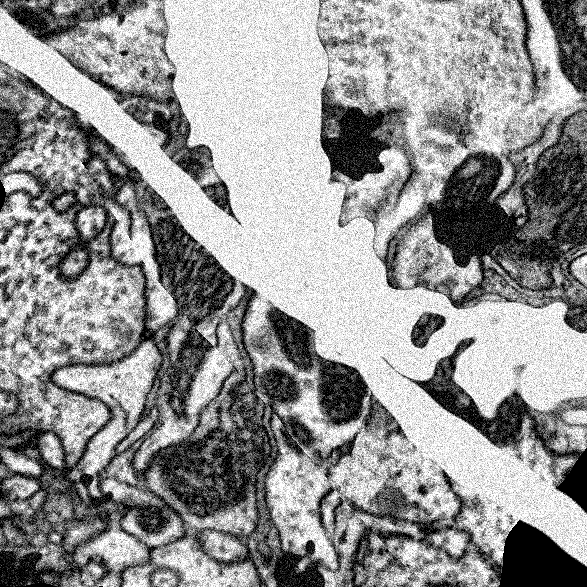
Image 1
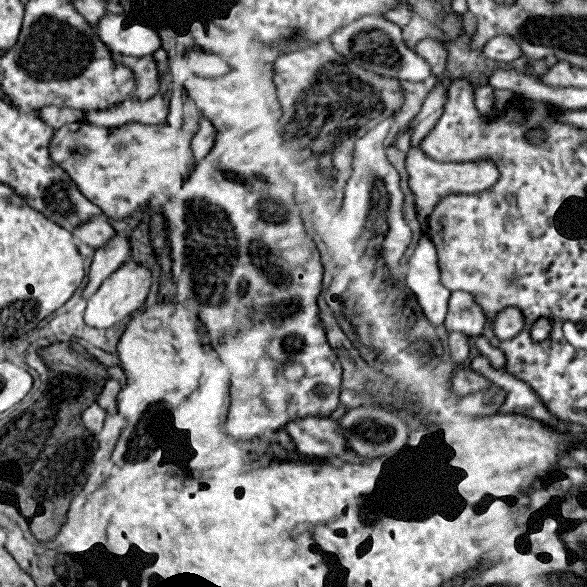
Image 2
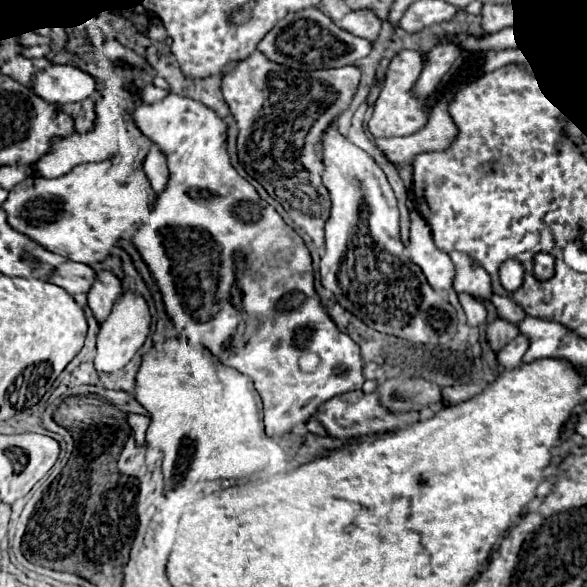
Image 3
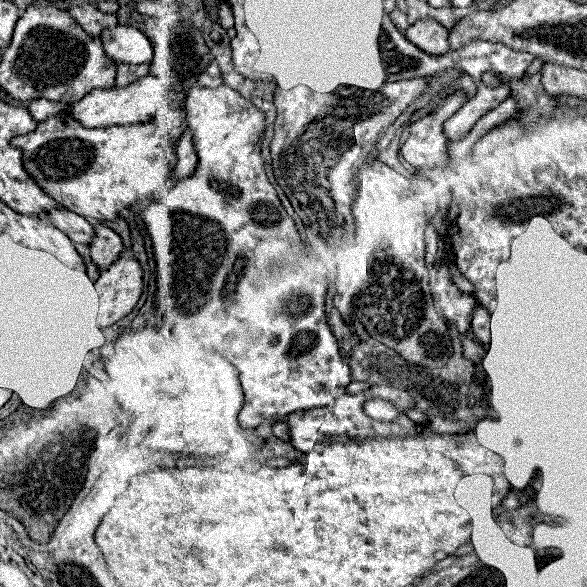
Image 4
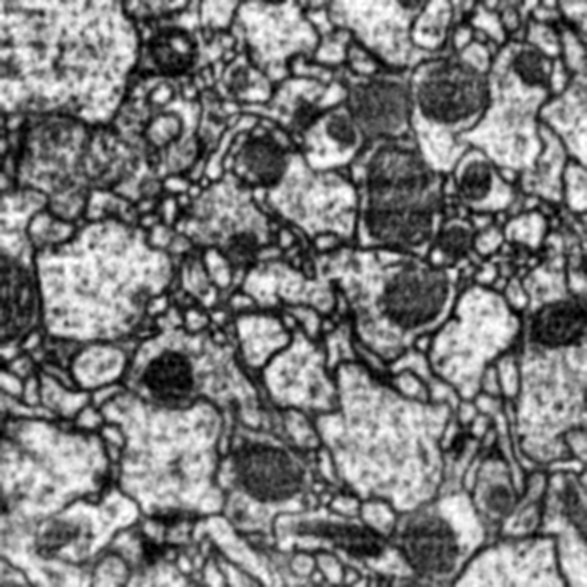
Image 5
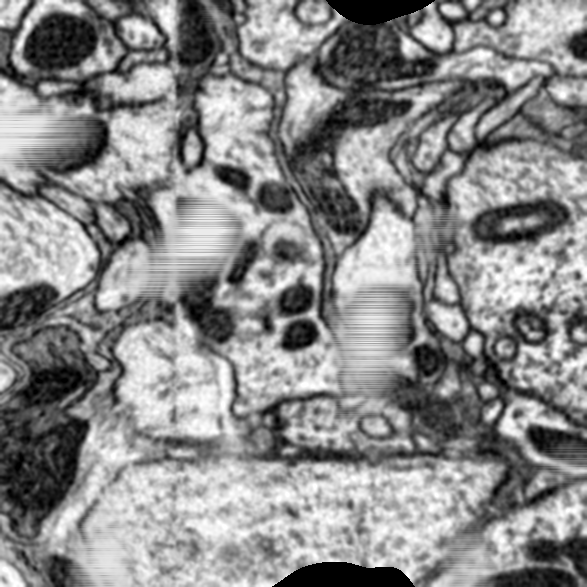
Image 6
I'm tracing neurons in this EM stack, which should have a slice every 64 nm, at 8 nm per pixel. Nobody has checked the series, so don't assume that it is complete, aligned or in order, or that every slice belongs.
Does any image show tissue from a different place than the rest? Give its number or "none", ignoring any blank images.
5

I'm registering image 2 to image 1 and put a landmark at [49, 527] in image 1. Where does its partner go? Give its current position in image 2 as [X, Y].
[468, 15]

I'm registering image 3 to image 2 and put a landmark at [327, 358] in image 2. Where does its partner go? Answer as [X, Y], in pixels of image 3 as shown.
[337, 340]

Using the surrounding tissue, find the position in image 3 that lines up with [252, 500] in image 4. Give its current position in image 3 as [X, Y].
[302, 499]

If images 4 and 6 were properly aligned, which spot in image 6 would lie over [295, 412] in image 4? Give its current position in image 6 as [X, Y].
[288, 405]

